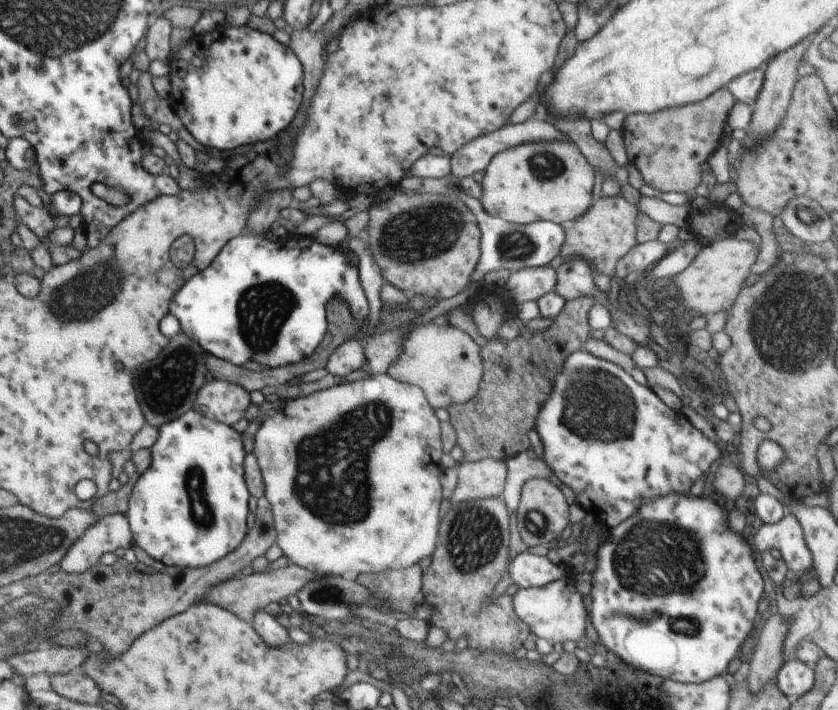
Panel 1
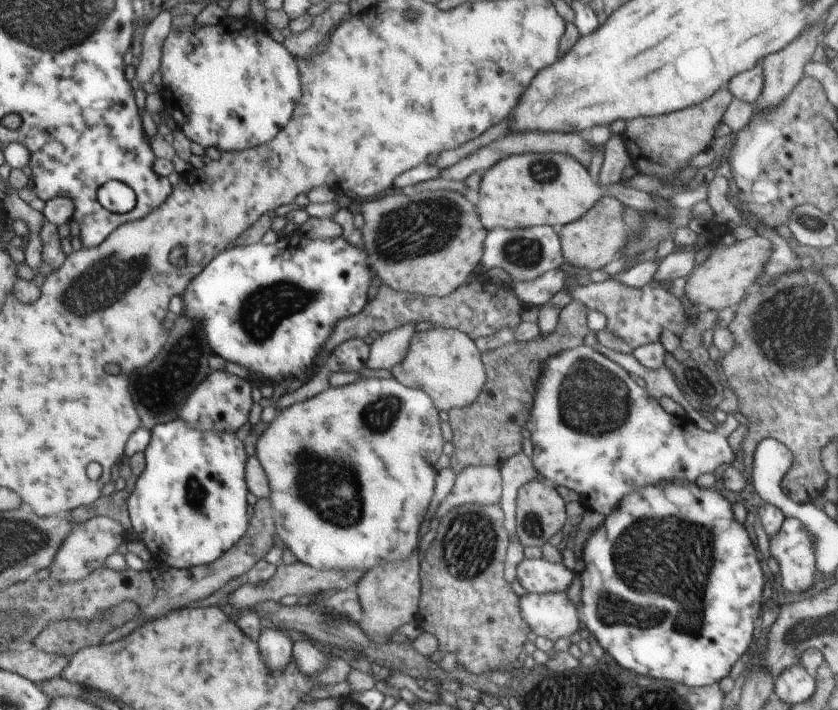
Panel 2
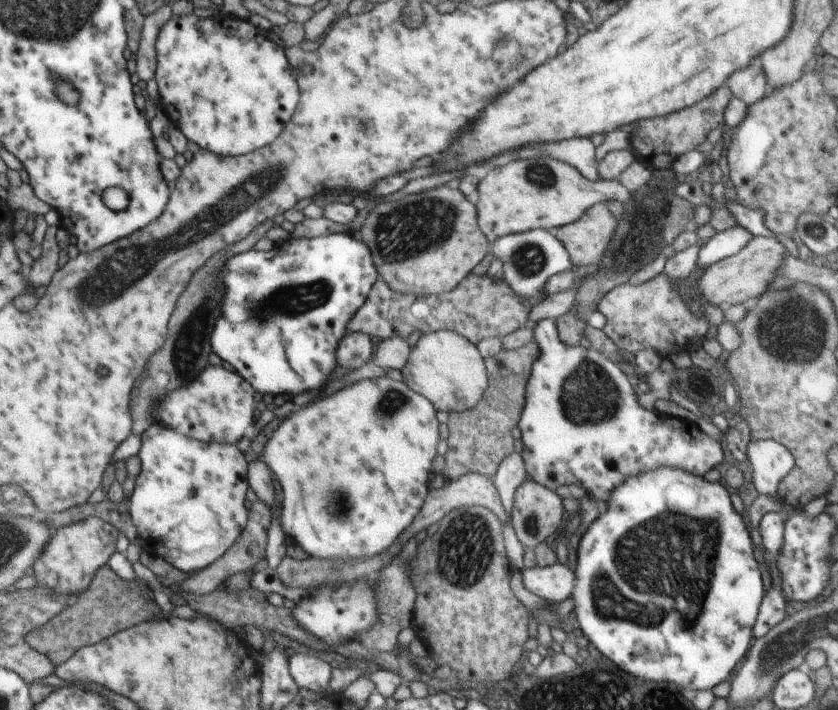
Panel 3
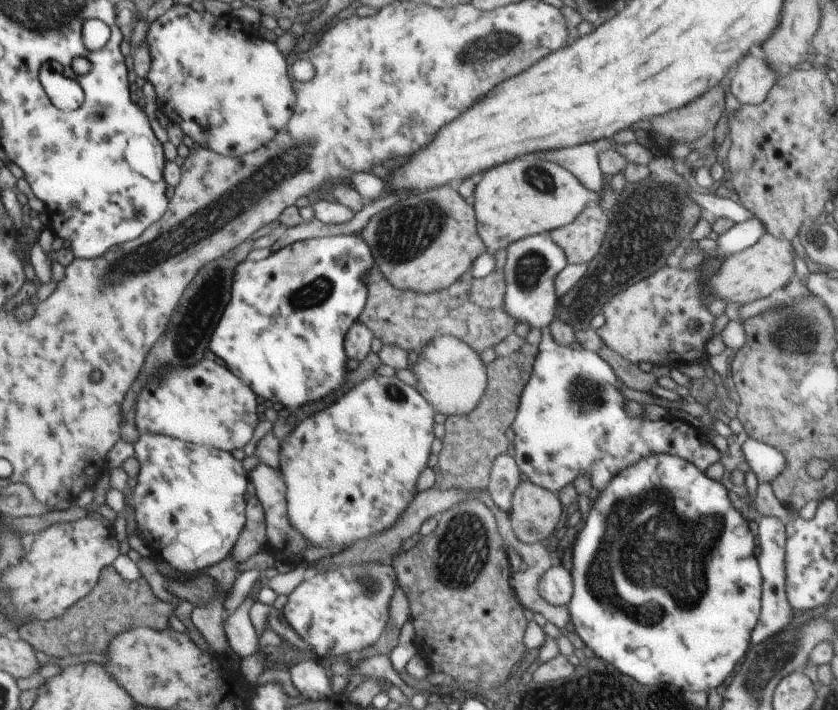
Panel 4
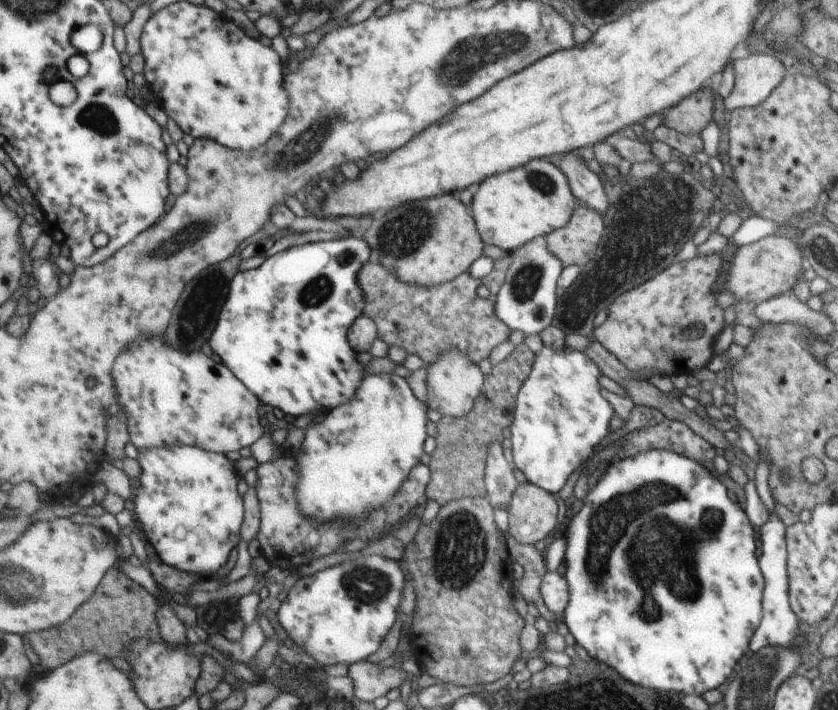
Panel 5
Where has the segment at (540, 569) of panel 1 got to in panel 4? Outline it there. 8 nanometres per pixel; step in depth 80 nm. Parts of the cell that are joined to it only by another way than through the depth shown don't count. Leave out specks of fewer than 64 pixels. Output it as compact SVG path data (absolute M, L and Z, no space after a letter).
M559 563L553 564L538 583L539 593L555 607L566 607L573 595L573 578Z

